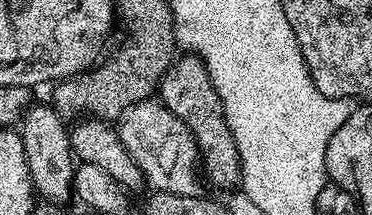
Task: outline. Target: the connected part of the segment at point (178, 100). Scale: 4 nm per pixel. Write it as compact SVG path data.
M180 56L173 61L172 67L164 74L158 91L159 101L164 103L178 120L182 120L196 137L196 147L200 149L202 174L216 186L228 190L240 181L240 157L234 144L234 136L230 136L230 128L226 124L224 105L210 80L204 61L195 56Z

